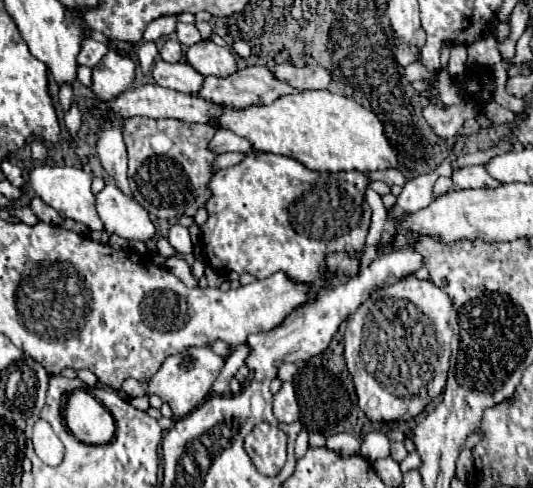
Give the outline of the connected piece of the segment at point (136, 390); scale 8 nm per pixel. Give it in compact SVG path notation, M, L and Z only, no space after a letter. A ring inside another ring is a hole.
M126 379L124 385L122 385L122 391L124 391L128 397L142 397L142 395L146 393L146 391L142 389L140 381L136 381L136 379Z

